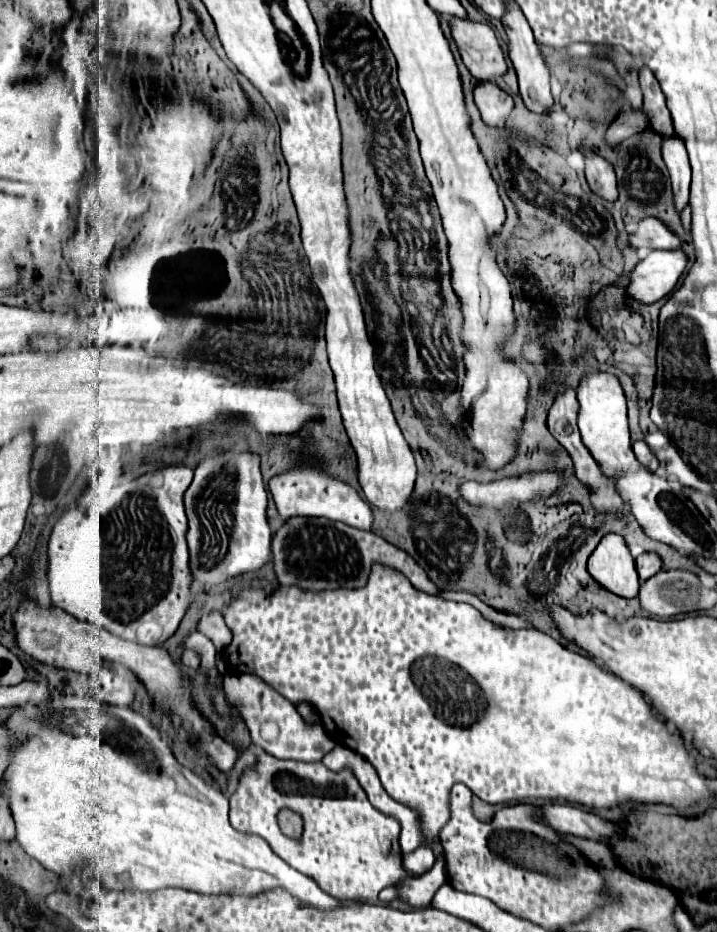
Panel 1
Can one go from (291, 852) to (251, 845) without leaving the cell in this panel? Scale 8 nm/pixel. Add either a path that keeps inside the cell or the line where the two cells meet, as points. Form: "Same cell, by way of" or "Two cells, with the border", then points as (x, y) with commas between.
Two cells, with the border (277, 855), (291, 867), (303, 873), (303, 875), (314, 879), (319, 884), (319, 887), (323, 888), (325, 893), (336, 897), (342, 902)

